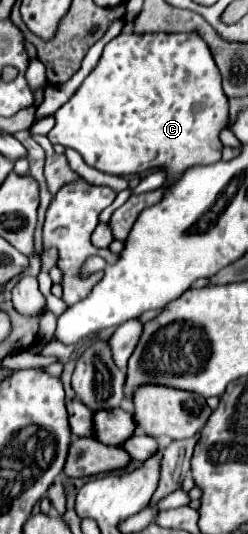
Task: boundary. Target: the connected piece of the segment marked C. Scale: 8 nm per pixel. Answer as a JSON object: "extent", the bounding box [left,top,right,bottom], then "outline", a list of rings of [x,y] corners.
{"extent":[48,32,230,176],"outline":[[[190,32],[190,34],[120,34],[120,36],[116,36],[114,40],[110,40],[104,46],[98,66],[86,76],[86,80],[76,90],[76,94],[54,116],[56,116],[56,126],[48,132],[50,142],[78,150],[88,166],[92,166],[100,172],[108,172],[108,174],[132,174],[132,172],[146,172],[150,168],[164,166],[168,170],[168,174],[178,176],[194,164],[214,164],[222,158],[222,148],[224,148],[220,142],[220,132],[230,126],[228,96],[224,96],[224,90],[222,90],[220,70],[210,54],[208,44],[196,32]]]}

